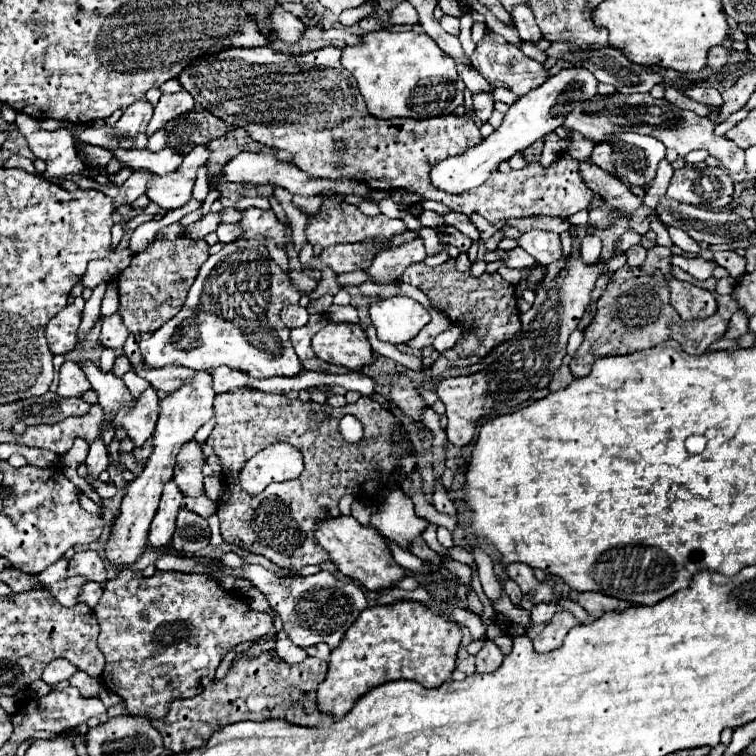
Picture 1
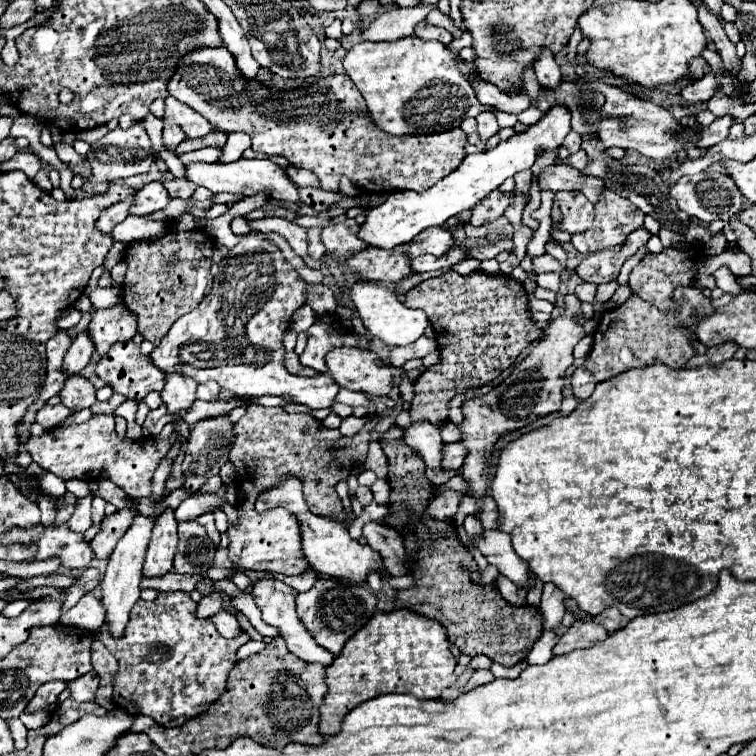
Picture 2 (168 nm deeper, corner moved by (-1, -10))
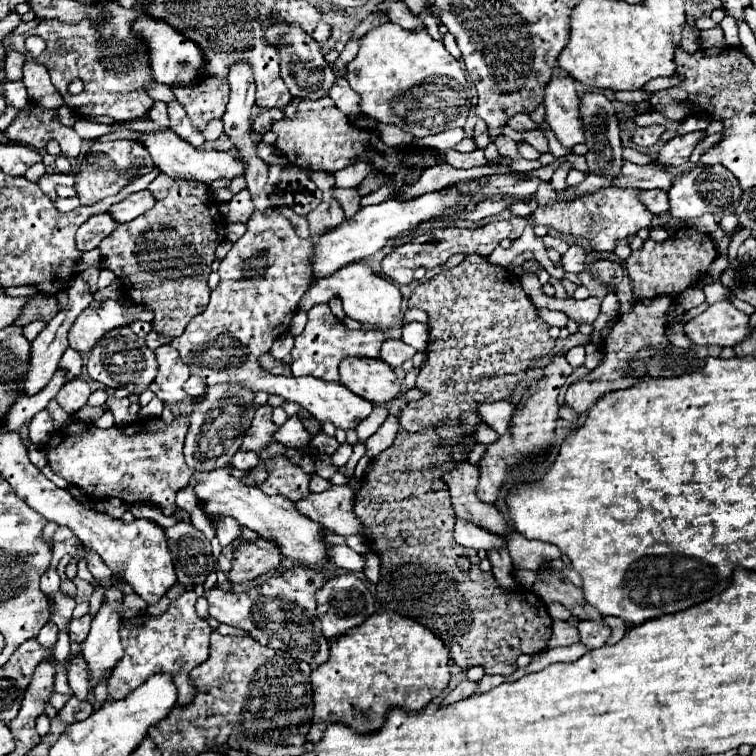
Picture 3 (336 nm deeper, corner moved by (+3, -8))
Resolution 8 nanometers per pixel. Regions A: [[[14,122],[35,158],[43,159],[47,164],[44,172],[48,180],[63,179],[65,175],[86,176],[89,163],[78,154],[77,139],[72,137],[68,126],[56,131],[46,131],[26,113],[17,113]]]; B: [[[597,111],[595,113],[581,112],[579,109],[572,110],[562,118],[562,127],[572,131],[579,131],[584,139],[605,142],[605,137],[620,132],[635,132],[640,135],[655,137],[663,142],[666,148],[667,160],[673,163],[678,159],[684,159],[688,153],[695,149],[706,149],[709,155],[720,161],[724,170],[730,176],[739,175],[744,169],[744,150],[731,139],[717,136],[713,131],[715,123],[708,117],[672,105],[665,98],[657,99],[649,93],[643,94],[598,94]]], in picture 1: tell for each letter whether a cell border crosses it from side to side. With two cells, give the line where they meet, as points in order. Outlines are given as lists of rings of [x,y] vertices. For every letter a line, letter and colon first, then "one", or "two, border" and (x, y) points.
A: one
B: one

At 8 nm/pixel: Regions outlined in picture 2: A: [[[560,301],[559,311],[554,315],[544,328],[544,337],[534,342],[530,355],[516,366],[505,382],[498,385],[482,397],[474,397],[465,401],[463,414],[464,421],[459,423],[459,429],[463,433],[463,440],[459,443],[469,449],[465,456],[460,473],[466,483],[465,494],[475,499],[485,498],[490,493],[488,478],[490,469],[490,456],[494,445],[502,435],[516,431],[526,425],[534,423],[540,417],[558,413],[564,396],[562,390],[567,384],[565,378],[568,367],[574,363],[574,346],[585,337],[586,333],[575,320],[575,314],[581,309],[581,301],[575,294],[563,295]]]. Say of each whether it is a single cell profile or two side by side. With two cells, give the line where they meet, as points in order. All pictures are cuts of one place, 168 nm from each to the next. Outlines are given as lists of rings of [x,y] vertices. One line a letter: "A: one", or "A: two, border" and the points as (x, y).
A: one

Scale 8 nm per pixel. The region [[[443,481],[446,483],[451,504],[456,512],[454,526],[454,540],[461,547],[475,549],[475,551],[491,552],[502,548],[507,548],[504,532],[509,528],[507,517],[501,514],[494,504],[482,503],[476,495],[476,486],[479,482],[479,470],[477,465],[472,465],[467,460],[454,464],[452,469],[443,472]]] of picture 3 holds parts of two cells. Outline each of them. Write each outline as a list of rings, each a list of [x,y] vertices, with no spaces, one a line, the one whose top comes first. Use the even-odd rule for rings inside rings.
[[[467,460],[458,462],[452,469],[443,472],[442,478],[449,489],[456,518],[468,520],[496,535],[504,535],[510,526],[507,517],[494,504],[482,503],[476,495],[479,482],[477,465],[472,465]]]
[[[457,518],[455,521],[453,533],[454,540],[458,545],[475,549],[475,551],[484,549],[484,551],[491,552],[507,548],[505,537],[496,535],[496,533],[492,533],[462,518]]]

